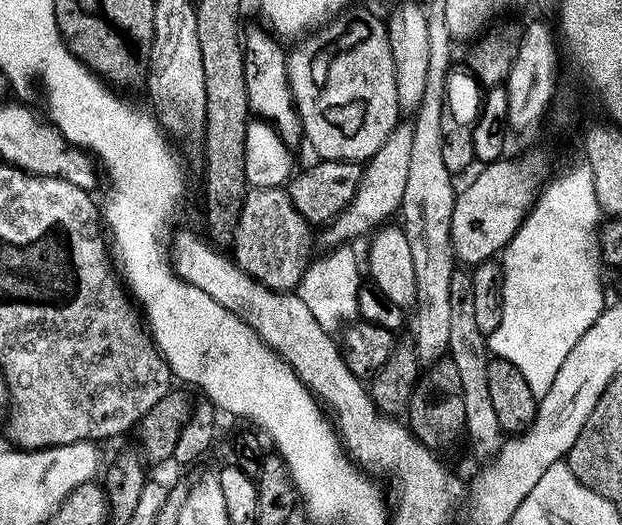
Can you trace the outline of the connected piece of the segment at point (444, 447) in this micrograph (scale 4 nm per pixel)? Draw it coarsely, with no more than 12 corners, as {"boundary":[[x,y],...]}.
{"boundary":[[446,354],[428,365],[407,424],[434,454],[466,435],[463,381]]}

